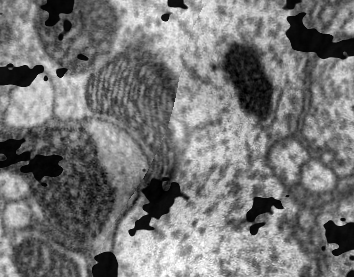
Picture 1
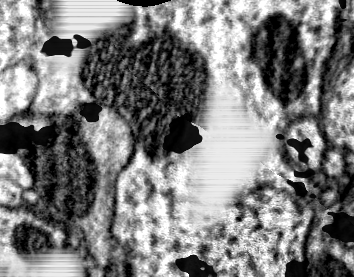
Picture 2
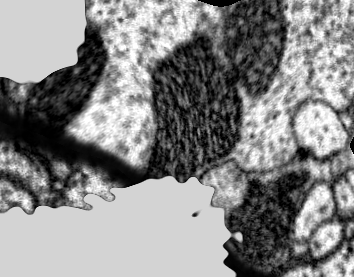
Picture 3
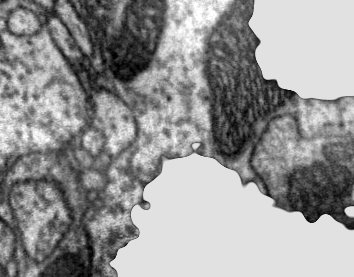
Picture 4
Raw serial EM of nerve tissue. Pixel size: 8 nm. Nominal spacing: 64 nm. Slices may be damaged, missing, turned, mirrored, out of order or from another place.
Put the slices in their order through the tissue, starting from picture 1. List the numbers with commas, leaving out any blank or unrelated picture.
1, 2, 3, 4

